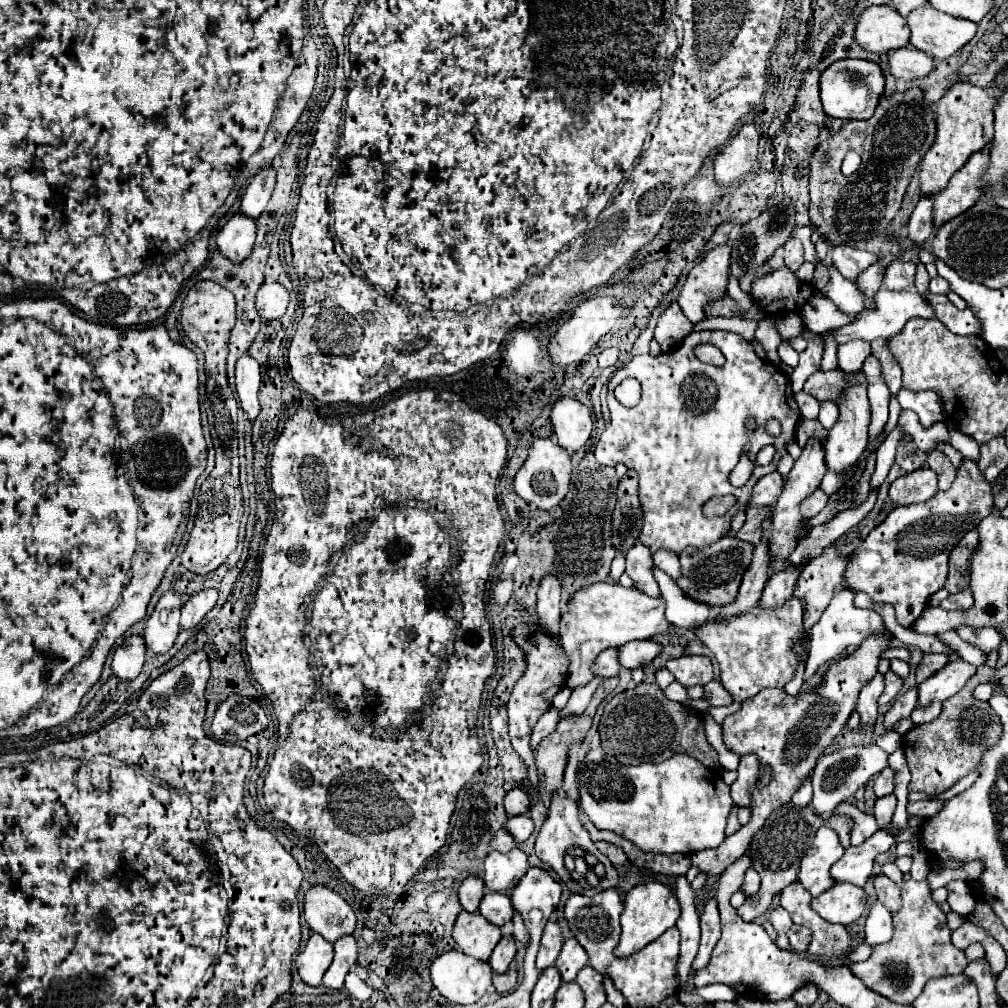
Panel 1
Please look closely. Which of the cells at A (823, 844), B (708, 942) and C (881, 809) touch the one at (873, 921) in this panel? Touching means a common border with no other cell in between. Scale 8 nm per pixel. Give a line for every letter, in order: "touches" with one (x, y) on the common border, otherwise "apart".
A: apart
B: apart
C: apart

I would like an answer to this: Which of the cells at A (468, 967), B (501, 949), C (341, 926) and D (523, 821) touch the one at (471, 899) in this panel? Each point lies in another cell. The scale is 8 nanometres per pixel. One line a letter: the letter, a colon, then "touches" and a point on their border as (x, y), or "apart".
A: apart
B: apart
C: apart
D: apart

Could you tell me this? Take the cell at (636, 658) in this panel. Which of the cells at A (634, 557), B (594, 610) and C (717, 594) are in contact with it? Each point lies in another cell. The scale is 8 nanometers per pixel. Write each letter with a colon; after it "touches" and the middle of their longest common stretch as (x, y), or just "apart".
A: apart
B: touches (634, 640)
C: apart

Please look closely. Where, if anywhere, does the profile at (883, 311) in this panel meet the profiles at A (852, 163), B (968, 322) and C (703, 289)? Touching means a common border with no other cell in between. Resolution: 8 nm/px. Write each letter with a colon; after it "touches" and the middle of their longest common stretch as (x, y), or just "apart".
A: apart
B: touches (928, 305)
C: apart

